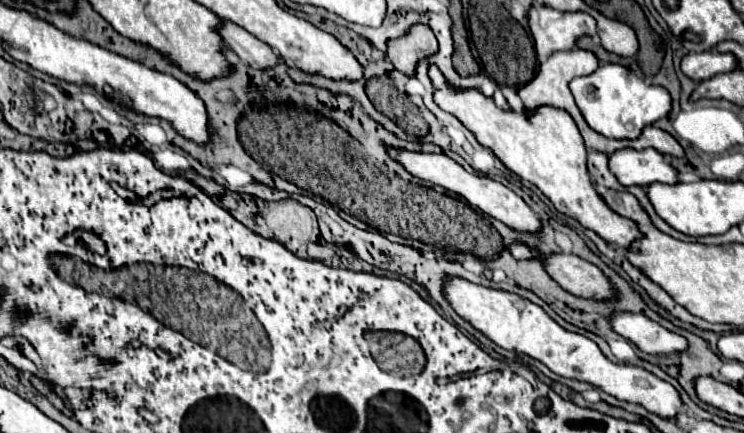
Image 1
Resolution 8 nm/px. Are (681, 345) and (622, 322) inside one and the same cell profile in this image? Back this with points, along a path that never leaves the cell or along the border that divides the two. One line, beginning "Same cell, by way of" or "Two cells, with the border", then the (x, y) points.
Same cell, by way of (665, 342)

